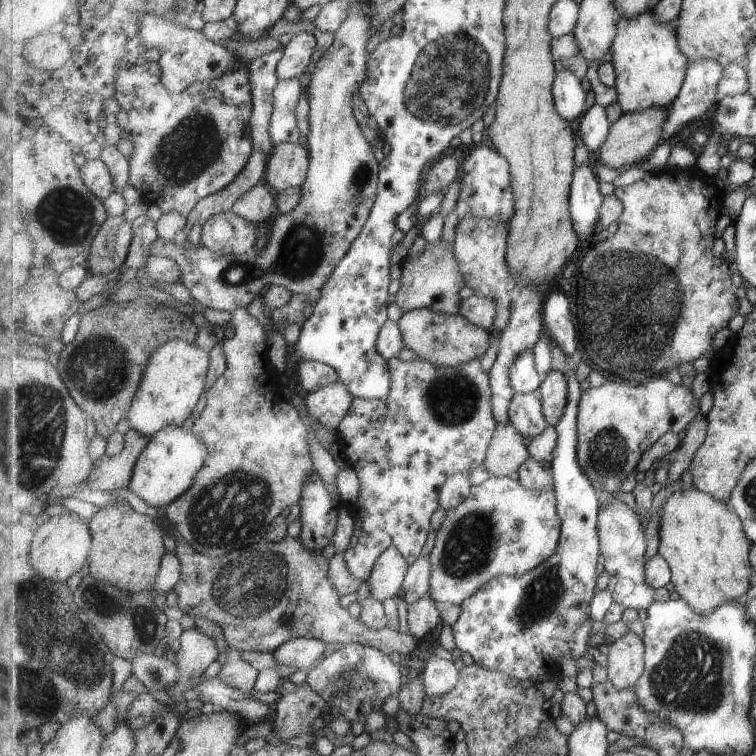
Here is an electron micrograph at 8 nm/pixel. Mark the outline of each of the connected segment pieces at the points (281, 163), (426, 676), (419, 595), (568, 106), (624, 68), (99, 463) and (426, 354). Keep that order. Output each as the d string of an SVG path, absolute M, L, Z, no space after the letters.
M305 142L277 143L268 158L265 181L275 193L280 193L289 187L300 187L308 177L309 167L310 154Z
M430 658L422 669L425 692L432 697L442 697L451 692L460 681L460 669L453 661Z
M423 555L417 562L410 565L402 588L407 605L412 605L414 602L430 595L431 575L431 555Z
M572 70L557 73L552 91L557 112L569 122L581 118L588 110L587 91L583 90L583 82Z
M654 12L635 18L622 16L618 20L611 52L611 62L617 73L618 103L624 114L638 113L651 107L669 109L680 96L690 60L679 46L675 21L660 23Z
M135 429L125 435L125 448L115 457L103 456L94 461L87 486L91 490L121 490L128 488L135 463L147 448L150 438Z
M433 309L406 312L396 322L402 332L404 348L413 350L417 358L432 362L438 367L456 367L479 361L492 346L494 331L469 322L463 315L448 315Z

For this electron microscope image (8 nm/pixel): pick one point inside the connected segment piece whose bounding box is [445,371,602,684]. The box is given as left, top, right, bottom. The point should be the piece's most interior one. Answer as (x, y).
(522, 626)

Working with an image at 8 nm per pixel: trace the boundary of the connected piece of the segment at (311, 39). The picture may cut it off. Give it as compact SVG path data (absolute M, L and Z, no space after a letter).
M300 32L293 35L284 48L283 58L279 61L276 73L280 80L298 79L305 74L307 66L313 62L311 56L315 52L315 36Z

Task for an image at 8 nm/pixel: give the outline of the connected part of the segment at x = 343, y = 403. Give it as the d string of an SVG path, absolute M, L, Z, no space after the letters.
M339 380L317 392L305 394L304 404L317 425L337 432L352 408L353 399L352 391Z

